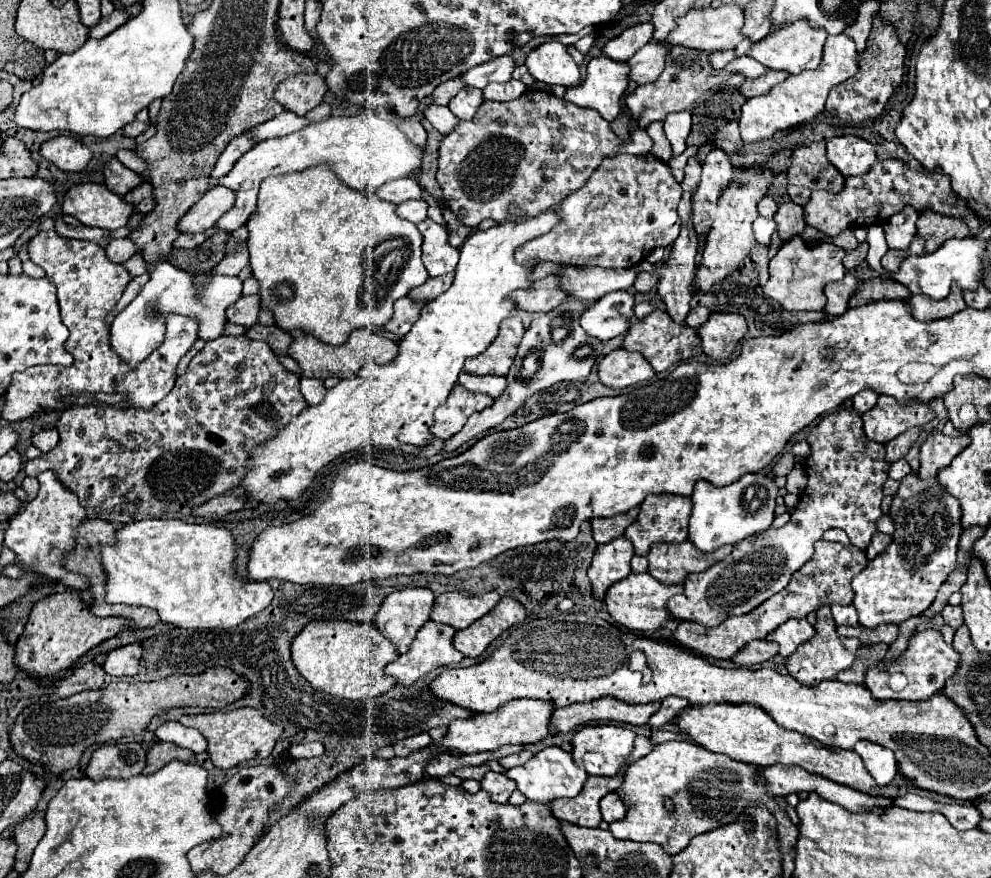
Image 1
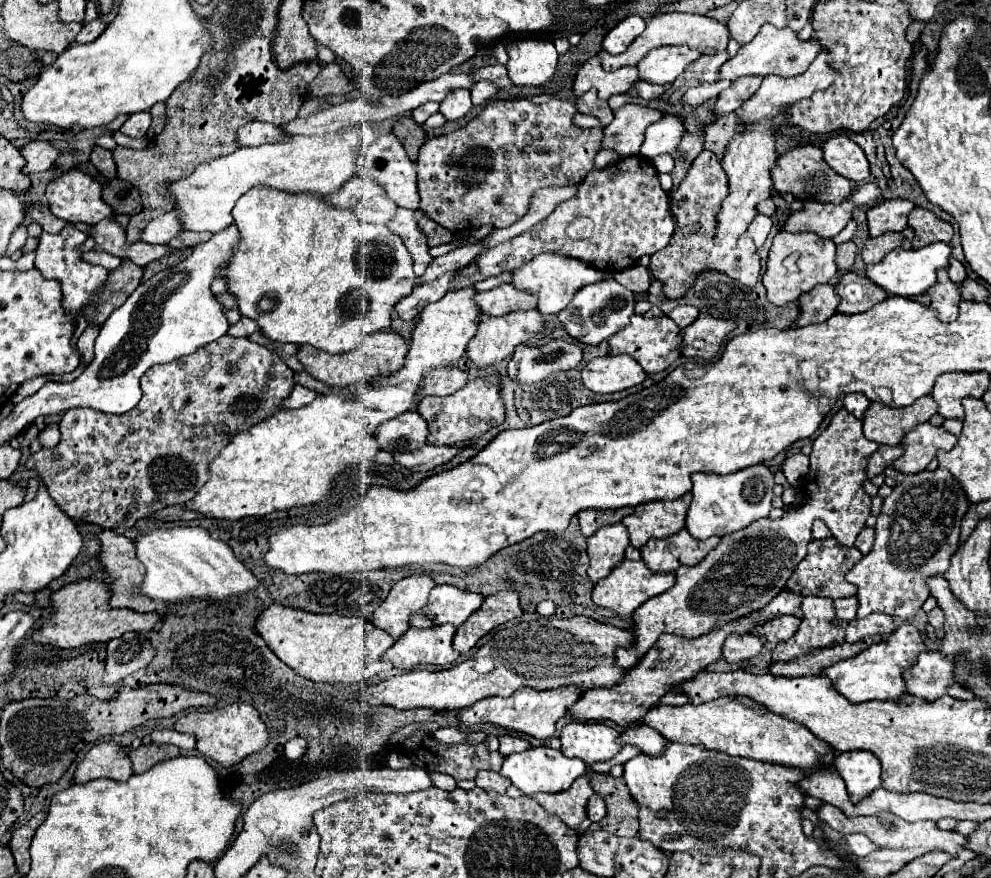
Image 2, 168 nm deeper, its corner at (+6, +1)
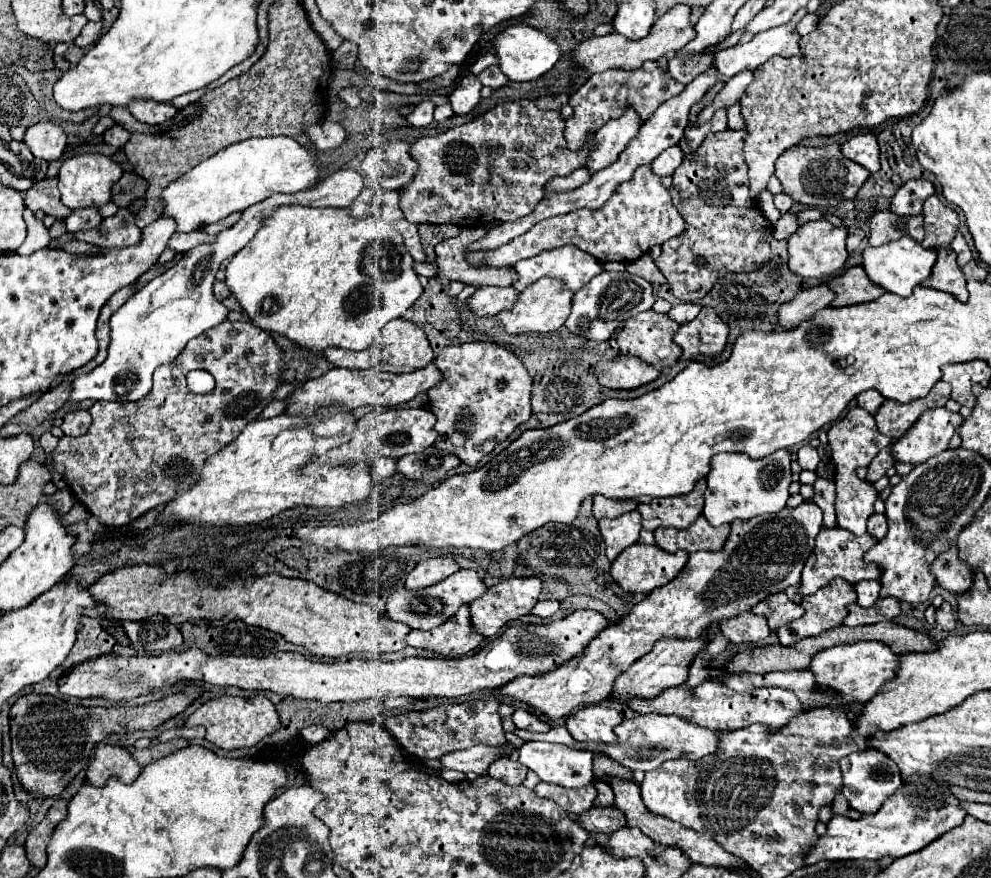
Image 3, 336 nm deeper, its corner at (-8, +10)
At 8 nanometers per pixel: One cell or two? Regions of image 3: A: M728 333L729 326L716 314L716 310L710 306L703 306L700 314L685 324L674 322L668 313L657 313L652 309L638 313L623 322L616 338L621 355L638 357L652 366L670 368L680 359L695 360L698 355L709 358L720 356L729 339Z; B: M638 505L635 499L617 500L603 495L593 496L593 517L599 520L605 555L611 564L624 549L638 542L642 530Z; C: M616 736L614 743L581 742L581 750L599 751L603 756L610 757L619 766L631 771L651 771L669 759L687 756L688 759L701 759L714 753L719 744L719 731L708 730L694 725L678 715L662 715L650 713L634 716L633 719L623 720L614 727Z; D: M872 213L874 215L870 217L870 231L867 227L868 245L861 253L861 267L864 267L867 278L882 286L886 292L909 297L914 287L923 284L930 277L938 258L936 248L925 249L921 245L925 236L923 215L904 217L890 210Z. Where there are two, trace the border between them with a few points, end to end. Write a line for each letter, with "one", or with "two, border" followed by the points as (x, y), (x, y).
A: two, border (681, 324), (672, 338), (681, 349), (681, 358)
B: two, border (636, 510), (629, 510), (611, 518), (603, 517), (599, 520)
C: one
D: two, border (920, 242), (905, 235), (879, 246), (868, 245)

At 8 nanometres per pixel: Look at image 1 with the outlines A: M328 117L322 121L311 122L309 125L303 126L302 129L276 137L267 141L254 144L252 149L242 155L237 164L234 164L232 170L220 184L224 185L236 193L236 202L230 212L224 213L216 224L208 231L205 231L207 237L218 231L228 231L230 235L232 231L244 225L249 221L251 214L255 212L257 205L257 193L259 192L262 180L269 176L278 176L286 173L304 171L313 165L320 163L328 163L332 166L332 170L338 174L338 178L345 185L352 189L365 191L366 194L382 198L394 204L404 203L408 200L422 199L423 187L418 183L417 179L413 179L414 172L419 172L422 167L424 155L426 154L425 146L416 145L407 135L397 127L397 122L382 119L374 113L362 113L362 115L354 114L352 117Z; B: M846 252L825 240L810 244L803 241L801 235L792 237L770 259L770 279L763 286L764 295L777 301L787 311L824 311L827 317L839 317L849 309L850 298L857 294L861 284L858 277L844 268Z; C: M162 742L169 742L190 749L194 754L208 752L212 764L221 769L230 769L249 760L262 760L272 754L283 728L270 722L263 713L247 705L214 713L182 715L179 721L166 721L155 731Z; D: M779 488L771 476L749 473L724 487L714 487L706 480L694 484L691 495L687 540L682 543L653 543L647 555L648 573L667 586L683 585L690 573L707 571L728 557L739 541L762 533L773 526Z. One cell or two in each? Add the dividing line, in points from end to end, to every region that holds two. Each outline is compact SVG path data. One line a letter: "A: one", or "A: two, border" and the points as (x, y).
A: two, border (411, 177), (407, 176), (389, 180), (373, 191), (364, 190)
B: two, border (847, 272), (840, 279), (830, 281), (824, 287), (823, 294), (826, 300), (823, 310)
C: two, border (178, 722), (195, 728), (205, 739), (207, 751)
D: two, border (687, 541), (704, 552), (713, 551), (728, 543), (732, 546)

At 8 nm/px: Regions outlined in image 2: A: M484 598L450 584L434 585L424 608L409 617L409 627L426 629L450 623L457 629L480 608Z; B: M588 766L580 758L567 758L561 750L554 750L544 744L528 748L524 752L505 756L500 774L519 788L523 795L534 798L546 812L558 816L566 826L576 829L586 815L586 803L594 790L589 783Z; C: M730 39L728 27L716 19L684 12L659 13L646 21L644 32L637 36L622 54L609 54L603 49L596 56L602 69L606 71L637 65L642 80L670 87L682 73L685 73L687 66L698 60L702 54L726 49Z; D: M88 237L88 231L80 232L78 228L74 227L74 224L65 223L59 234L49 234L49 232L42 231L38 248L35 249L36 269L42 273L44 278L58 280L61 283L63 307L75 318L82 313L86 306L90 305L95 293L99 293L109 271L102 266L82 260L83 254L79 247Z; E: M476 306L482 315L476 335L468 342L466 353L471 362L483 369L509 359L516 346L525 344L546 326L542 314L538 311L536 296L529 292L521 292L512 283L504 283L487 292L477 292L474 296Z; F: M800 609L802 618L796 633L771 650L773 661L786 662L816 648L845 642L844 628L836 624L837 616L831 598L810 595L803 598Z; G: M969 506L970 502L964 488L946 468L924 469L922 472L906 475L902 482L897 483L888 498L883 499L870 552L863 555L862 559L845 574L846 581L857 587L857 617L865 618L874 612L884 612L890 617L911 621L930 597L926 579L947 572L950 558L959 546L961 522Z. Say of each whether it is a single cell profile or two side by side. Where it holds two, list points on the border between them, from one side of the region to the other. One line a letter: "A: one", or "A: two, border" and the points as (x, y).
A: one
B: two, border (587, 773), (585, 772), (580, 775), (566, 789), (555, 793), (536, 792), (531, 797)
C: two, border (702, 53), (697, 48), (686, 43), (663, 45), (653, 48), (637, 65)
D: one
E: two, border (536, 307), (509, 311), (498, 316), (484, 314), (482, 316)
F: one
G: one

